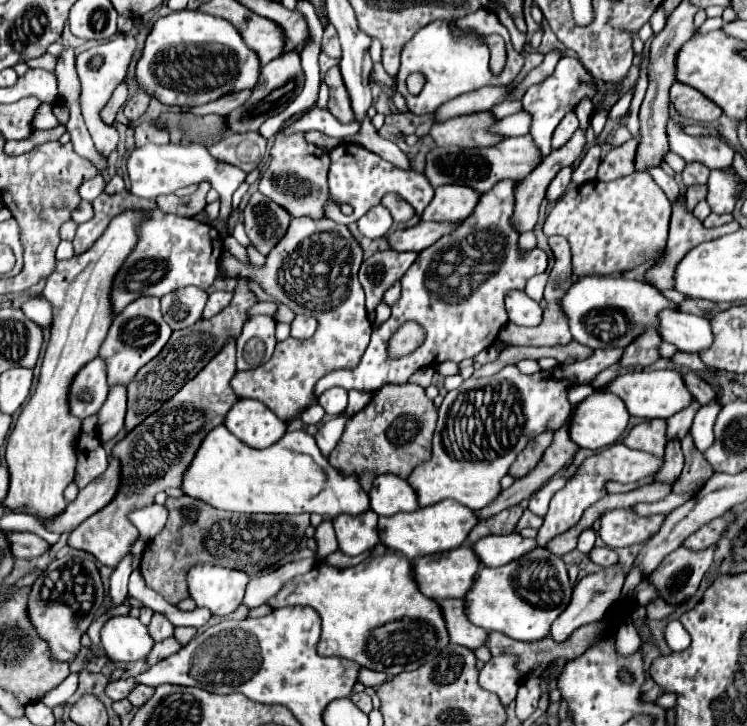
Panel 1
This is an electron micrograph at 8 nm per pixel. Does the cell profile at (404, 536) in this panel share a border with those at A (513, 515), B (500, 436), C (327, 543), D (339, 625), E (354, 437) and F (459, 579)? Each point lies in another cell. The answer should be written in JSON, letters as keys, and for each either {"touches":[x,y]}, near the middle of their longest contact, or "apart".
{"A":{"touches":[471,530]},"B":{"touches":[454,501]},"C":"apart","D":{"touches":[402,555]},"E":"apart","F":{"touches":[438,552]}}

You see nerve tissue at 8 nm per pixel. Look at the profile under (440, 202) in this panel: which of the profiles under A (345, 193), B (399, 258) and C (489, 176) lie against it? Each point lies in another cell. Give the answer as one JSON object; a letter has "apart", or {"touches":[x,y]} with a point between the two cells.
{"A":{"touches":[429,203]},"B":"apart","C":{"touches":[460,184]}}

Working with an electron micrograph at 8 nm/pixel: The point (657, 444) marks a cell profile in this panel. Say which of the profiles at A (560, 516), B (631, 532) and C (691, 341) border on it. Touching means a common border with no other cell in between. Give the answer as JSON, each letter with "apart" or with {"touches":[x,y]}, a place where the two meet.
{"A":{"touches":[640,450]},"B":"apart","C":"apart"}

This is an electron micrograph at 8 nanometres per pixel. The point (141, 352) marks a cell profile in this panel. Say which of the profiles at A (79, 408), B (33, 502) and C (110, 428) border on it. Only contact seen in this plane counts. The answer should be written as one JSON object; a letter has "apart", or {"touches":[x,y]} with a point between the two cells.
{"A":{"touches":[106,371]},"B":{"touches":[106,335]},"C":{"touches":[118,385]}}

